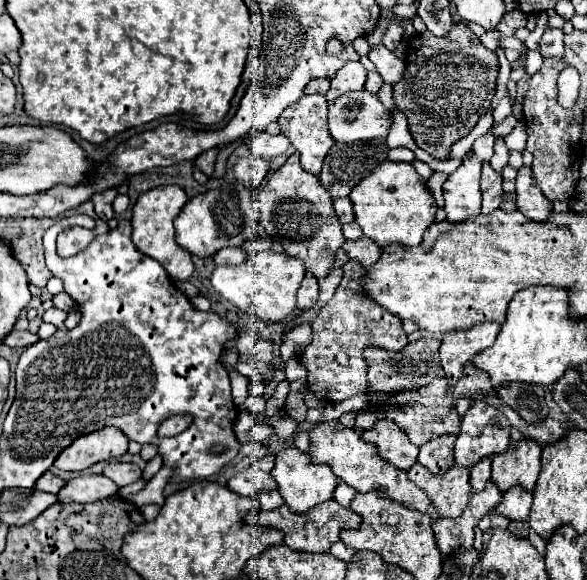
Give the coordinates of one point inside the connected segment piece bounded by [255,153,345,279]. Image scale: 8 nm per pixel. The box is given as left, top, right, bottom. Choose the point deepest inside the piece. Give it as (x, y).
(295, 210)

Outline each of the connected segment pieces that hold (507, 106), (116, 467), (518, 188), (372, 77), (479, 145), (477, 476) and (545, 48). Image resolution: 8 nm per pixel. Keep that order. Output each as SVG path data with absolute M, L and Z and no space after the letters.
M505 97L505 99L501 99L499 103L497 103L497 107L493 109L493 125L499 125L507 115L511 115L511 101Z
M107 463L103 475L109 477L111 481L119 483L121 487L125 487L125 485L135 483L141 477L141 469L133 463Z
M522 166L518 170L515 180L515 193L517 193L517 209L529 219L529 221L539 221L547 223L549 215L553 213L551 201L547 197L539 197L539 187L537 187L531 167Z
M369 71L369 75L367 75L367 83L365 83L365 89L369 91L369 93L379 93L379 89L381 89L381 85L383 85L383 79L381 79L381 75L377 73L377 71Z
M489 131L489 133L481 135L471 149L473 149L475 153L491 153L491 155L493 155L493 143L495 143L495 135Z
M485 457L483 461L479 461L479 465L471 467L471 479L469 479L469 483L471 483L473 493L483 491L485 483L489 481L489 477L491 477L491 459Z
M549 27L543 37L541 37L541 55L543 57L561 57L563 55L563 31L561 29L555 29L555 27Z

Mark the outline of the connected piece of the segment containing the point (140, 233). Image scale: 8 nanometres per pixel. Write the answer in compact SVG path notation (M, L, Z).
M177 185L155 187L137 199L137 203L133 207L133 219L131 219L131 225L133 225L131 239L133 239L135 247L141 253L145 253L147 257L159 261L163 265L163 269L167 269L167 273L177 281L187 281L193 273L191 255L177 245L175 229L173 229L173 221L177 219L177 215L181 213L185 203L187 203L187 195L181 187L177 187Z

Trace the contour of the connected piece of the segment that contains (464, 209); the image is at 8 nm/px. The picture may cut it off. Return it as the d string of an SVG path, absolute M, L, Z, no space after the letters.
M465 157L463 165L443 183L443 199L447 221L463 223L481 213L481 157Z

